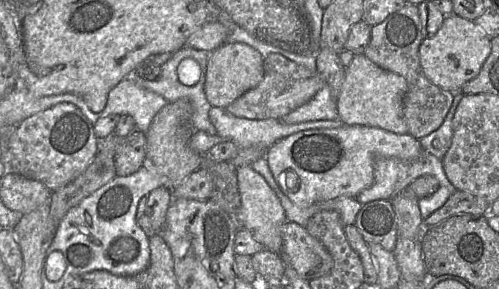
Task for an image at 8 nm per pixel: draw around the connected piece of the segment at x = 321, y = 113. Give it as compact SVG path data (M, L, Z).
M324 86L307 103L280 118L280 121L286 124L297 124L337 118L337 98L332 96L329 87Z

